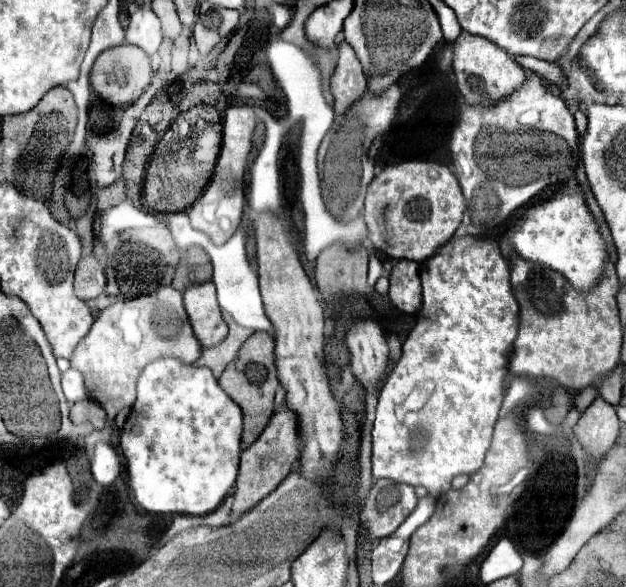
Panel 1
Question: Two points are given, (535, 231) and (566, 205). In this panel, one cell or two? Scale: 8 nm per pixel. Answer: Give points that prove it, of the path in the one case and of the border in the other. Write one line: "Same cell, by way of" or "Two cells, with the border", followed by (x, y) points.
Same cell, by way of (537, 228), (554, 224), (557, 213)

